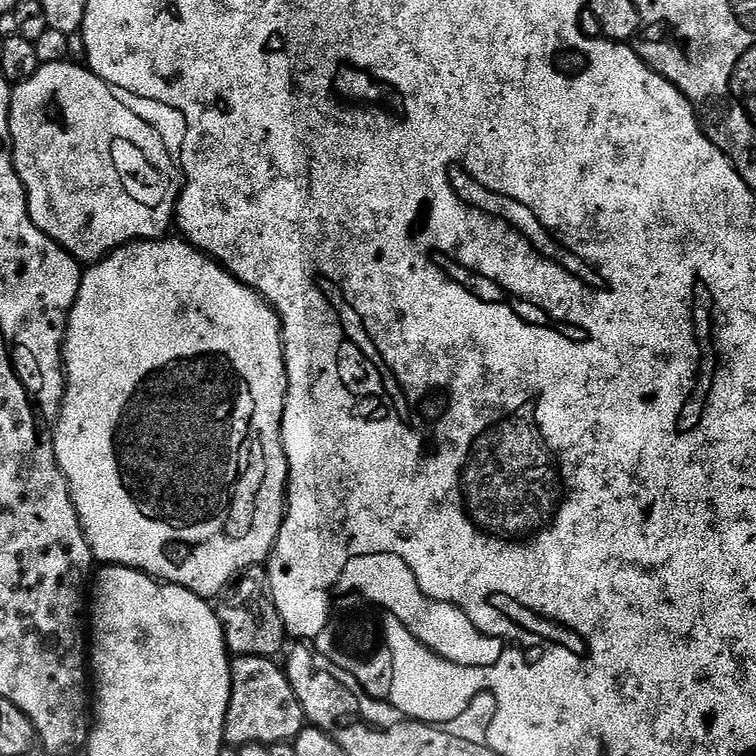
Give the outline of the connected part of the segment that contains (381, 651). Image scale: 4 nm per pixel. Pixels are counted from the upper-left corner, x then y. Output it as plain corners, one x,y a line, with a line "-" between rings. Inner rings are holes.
337,586
332,598
332,612
326,626
314,637
314,647
330,662
346,670
364,687
368,695
385,704
394,703
394,664
390,664
389,628
381,619
378,598
355,586

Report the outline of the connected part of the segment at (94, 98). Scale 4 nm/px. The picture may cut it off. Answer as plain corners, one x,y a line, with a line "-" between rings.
61,62
56,64
40,64
39,68
31,77
23,82
17,83
12,89
12,110
10,113
10,123
8,129
12,135
11,143
24,144
28,151
28,168
32,172
24,172
22,179
24,187
29,190
44,188
48,195
48,204
52,209
38,216
40,229
49,236
54,243
65,248
78,262
95,262
112,252
116,248
121,248
123,244
130,244
133,240
158,240
166,233
166,222
169,212
174,208
172,199
178,193
178,185
172,177
172,168
168,164
168,156
164,156
164,147
160,145
158,139
148,127
133,114
128,112
128,108
123,108
121,104
116,104
112,96
108,96
108,88
104,88
102,78
98,78
92,69
83,63
70,64
71,62

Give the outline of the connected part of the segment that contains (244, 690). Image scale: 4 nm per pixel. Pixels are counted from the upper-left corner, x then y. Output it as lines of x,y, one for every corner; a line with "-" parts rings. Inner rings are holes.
238,656
232,660
232,693
224,723
224,739
229,745
248,743
275,745
295,741
298,733
306,727
306,717
294,690
288,681
287,671
276,665
275,659
266,656

